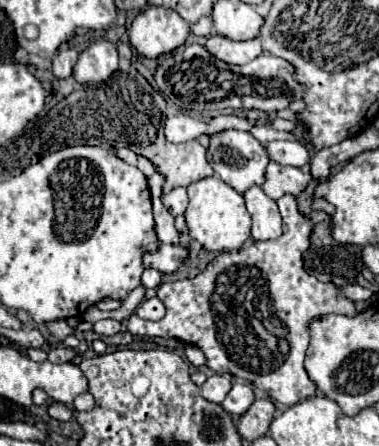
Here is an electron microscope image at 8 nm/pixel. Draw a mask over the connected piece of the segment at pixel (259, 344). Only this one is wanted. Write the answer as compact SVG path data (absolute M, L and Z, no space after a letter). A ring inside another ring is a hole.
M281 196L277 206L283 230L277 240L253 242L241 250L221 252L195 278L161 284L157 298L167 308L165 318L151 322L131 314L127 330L131 334L177 338L185 344L193 344L203 350L211 370L243 378L265 390L271 400L293 406L317 392L317 386L309 380L303 366L309 346L307 320L327 312L355 316L357 308L353 300L341 296L335 284L319 282L305 270L303 254L309 250L315 226L309 218L299 214L295 196ZM213 306L217 306L217 322Z

